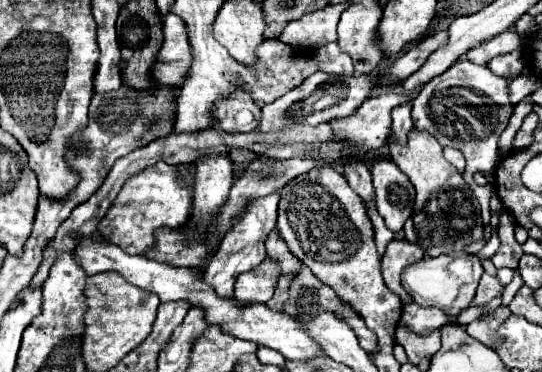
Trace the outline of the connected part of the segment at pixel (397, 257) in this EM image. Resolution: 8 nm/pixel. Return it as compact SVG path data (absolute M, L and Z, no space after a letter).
M394 239L382 257L384 281L386 281L388 289L402 299L402 305L412 303L412 297L402 287L400 275L406 267L422 261L422 257L424 257L424 251L420 251L420 247L412 247L406 239Z

